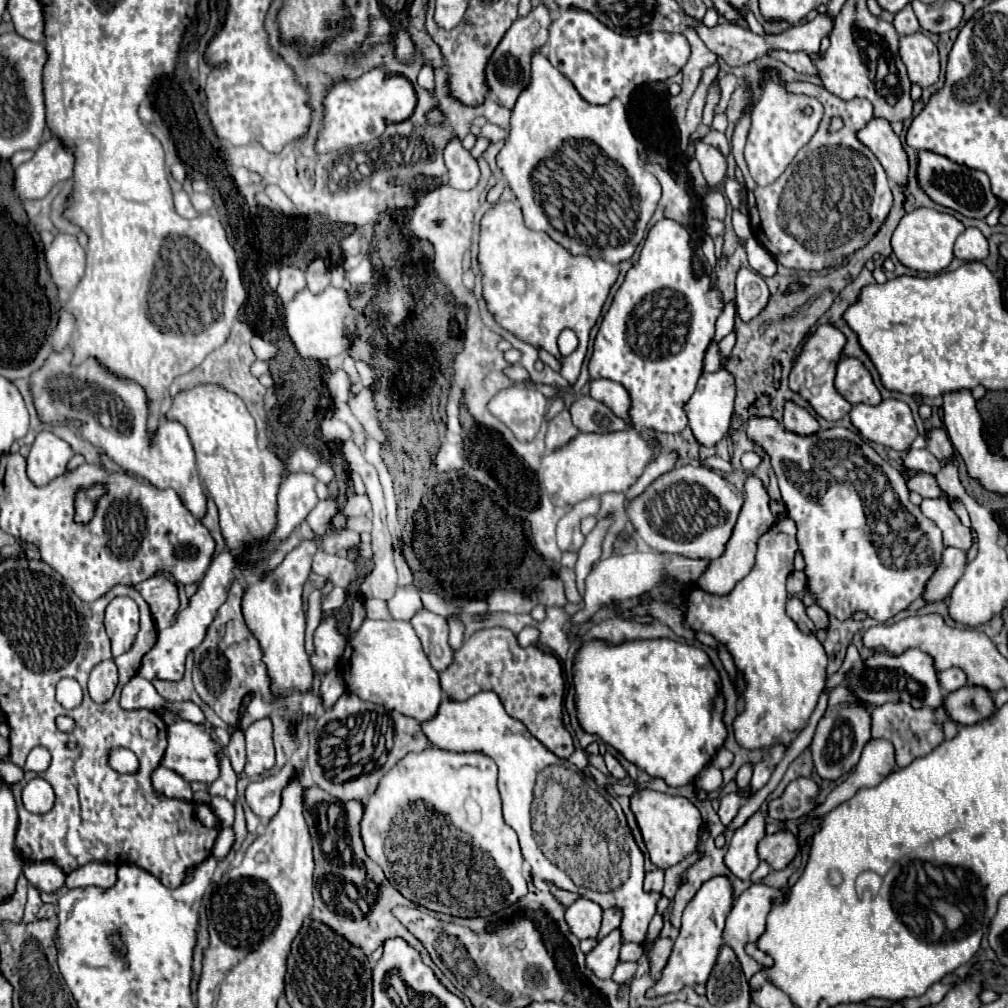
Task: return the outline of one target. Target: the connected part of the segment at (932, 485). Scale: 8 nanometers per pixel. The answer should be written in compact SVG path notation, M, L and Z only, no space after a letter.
M916 473L908 479L908 489L920 493L922 497L942 497L942 489L936 483L936 477L930 473Z

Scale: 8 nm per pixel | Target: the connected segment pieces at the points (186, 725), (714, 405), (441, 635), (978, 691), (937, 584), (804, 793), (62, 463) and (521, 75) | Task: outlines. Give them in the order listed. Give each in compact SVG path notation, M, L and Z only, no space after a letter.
M176 721L168 729L170 737L162 765L180 773L186 781L214 783L220 773L220 753L224 751L224 745L212 735L212 729L208 725L196 725L192 721Z
M720 369L716 373L702 373L700 375L696 391L688 399L688 403L684 403L684 411L688 415L694 437L702 445L708 445L708 447L716 445L728 433L732 411L734 411L734 397L736 397L736 385L734 385L730 371Z
M422 607L412 619L410 619L416 635L422 641L424 653L430 661L430 665L440 673L450 667L454 659L454 651L448 643L448 621L442 615L430 613L426 607Z
M966 685L944 697L944 709L960 725L976 725L996 713L992 693L978 685Z
M946 547L942 553L940 567L926 585L924 597L928 601L942 601L952 591L956 581L962 577L964 567L966 567L966 551L960 551L956 547Z
M796 779L786 787L782 797L770 801L768 815L778 821L798 819L816 807L816 797L818 785L812 779Z
M50 431L38 433L28 455L28 477L36 485L46 485L66 471L68 461L74 457L72 447Z
M544 5L532 9L528 13L528 17L516 19L512 23L512 27L506 31L506 35L498 43L496 51L490 55L488 65L486 65L486 85L488 85L488 91L496 97L498 105L502 105L506 109L512 109L520 91L524 91L524 87L528 87L530 71L532 71L532 67L530 67L532 55L546 45L546 41L548 41L548 31L546 29L548 29L550 21L552 21L550 13Z

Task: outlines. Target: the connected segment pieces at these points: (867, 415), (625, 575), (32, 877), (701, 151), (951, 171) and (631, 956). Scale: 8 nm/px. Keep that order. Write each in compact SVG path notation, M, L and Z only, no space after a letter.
M884 399L880 405L854 405L850 419L864 439L898 451L908 449L918 437L910 407L898 399Z
M640 549L636 553L628 555L610 555L608 559L600 559L594 563L590 575L586 577L586 595L584 595L584 611L578 611L572 621L584 623L588 617L592 617L600 607L612 605L614 601L626 601L632 597L640 597L648 593L650 589L658 587L662 583L662 577L668 575L676 581L676 585L696 583L700 575L708 569L708 559L684 559L682 555L668 555L658 553L652 549Z
M24 863L23 873L26 879L46 893L56 893L64 885L64 871L56 863Z
M700 143L700 145L696 145L696 159L700 161L704 179L710 187L718 187L726 179L728 159L720 149L716 149L708 143Z
M920 151L918 157L920 157L918 179L932 201L936 201L944 207L950 207L966 217L976 217L976 219L984 219L996 207L996 195L992 193L988 175L984 171L968 169L968 167L958 165L958 163L950 161L948 157L936 155L932 151Z
M624 943L622 951L620 951L620 959L624 961L638 961L638 957L642 955L642 945L640 943Z

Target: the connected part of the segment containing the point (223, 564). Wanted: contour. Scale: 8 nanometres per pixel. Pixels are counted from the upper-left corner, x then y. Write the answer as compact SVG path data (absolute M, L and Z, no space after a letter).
M224 549L208 567L202 583L198 585L196 593L190 597L190 603L186 609L178 611L178 615L174 617L174 623L168 629L158 631L158 639L156 645L144 655L142 665L138 675L144 679L162 679L162 681L180 681L184 675L184 661L188 657L188 653L198 647L206 635L208 625L212 623L218 607L226 601L226 593L232 585L232 569L236 567L236 559L228 553L228 549Z

